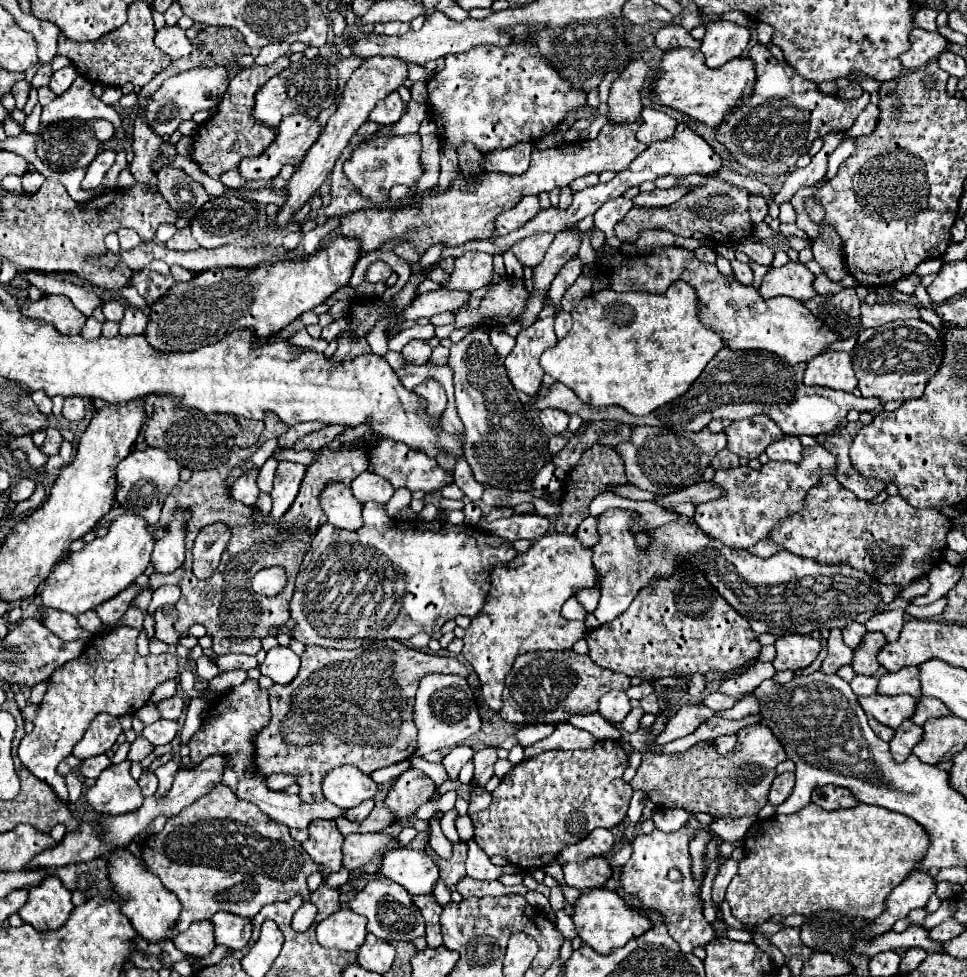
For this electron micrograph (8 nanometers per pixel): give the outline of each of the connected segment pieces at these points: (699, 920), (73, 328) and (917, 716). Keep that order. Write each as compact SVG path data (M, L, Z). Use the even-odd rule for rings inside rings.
M690 819L684 827L680 827L678 831L674 833L664 833L664 831L658 831L654 829L652 835L638 835L634 841L632 841L632 857L626 861L626 865L622 867L622 873L620 873L620 885L624 889L624 893L628 897L632 897L632 909L646 909L646 911L658 911L668 927L668 933L670 937L680 945L680 949L684 953L692 953L694 947L704 947L708 941L712 941L716 935L714 935L714 929L712 925L704 919L702 915L702 899L700 899L700 887L702 887L702 881L700 885L696 885L696 879L692 877L692 861L690 861L690 853L688 853L688 841L692 841L692 833L696 833L696 829L700 829L700 821L696 819ZM670 869L678 869L682 873L682 883L672 883L668 879L668 871Z
M42 295L36 303L24 301L22 313L24 317L52 323L62 335L78 335L86 323L84 313L80 313L64 295Z
M920 697L920 701L916 703L916 711L912 715L912 721L916 725L924 725L932 717L946 717L946 715L950 715L950 711L948 711L948 707L940 699Z

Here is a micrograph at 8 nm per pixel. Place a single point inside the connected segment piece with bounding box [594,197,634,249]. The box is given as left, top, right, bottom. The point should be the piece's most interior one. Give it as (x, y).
(606, 217)

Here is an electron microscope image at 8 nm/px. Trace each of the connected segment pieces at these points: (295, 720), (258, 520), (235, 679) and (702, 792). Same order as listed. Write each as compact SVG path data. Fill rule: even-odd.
M396 639L382 645L372 645L354 651L338 651L324 647L306 647L302 653L302 667L296 679L288 685L272 685L270 697L270 723L252 737L256 745L256 773L268 777L272 773L286 773L296 777L300 785L298 797L304 803L320 803L324 775L340 765L354 765L366 775L376 769L410 759L416 751L416 725L412 721L414 695L418 683L428 673L450 673L468 677L468 669L454 657L440 657L406 647Z
M376 433L364 435L360 441L356 441L354 445L344 449L328 449L322 447L316 451L316 459L308 465L306 469L306 477L302 481L300 493L296 497L296 501L292 503L292 507L286 511L286 515L280 521L262 521L262 515L258 509L254 507L246 507L238 501L234 501L230 497L230 491L224 487L224 479L230 475L230 471L236 465L244 465L244 471L248 469L256 469L252 465L252 461L248 459L250 451L242 449L242 447L232 447L230 451L230 459L212 469L212 471L194 471L190 481L180 481L172 493L165 500L161 515L160 523L162 527L168 525L169 518L173 515L175 508L188 508L192 511L192 523L188 527L186 533L186 561L184 561L184 577L180 579L178 587L182 591L176 609L180 619L176 621L176 631L186 633L190 625L206 621L204 617L212 617L210 625L204 625L208 635L212 635L212 649L216 655L226 655L226 653L246 653L246 655L256 655L260 651L260 639L268 635L270 627L284 627L284 623L290 619L288 613L288 603L292 599L294 593L294 581L296 581L296 573L300 569L302 557L304 553L310 549L310 541L316 535L316 529L320 527L320 519L322 519L322 507L320 507L320 493L324 489L324 485L340 481L344 485L350 485L360 473L368 471L368 445L372 445L372 441L376 441ZM212 523L226 523L232 529L232 545L228 545L224 549L222 561L218 565L216 572L206 580L196 579L192 577L190 571L190 559L192 559L192 543L194 543L198 531L206 525ZM272 565L280 565L286 569L288 573L288 587L286 591L278 593L276 597L262 597L256 595L250 587L248 575L252 575L264 569L264 567L272 567Z
M234 669L224 672L208 682L208 687L217 691L228 691L231 688L240 685L247 679L247 671L242 669Z
M750 725L738 731L738 743L728 755L718 755L714 741L708 745L694 745L684 753L646 753L642 755L642 763L630 781L630 787L636 791L644 791L648 799L660 809L684 809L688 813L710 813L716 817L744 817L756 815L768 803L768 789L776 777L776 765L786 759L786 753L774 733L762 725Z

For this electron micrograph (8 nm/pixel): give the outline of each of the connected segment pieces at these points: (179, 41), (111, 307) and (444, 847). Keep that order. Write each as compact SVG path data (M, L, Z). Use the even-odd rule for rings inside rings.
M176 25L174 27L162 27L156 33L156 47L162 49L172 59L186 57L192 51L192 45L190 45L186 33Z
M106 301L102 305L102 311L108 321L120 321L124 317L124 305L120 301Z
M439 811L435 812L429 823L429 844L442 858L449 859L452 856L452 843L441 831L440 821L437 818Z

